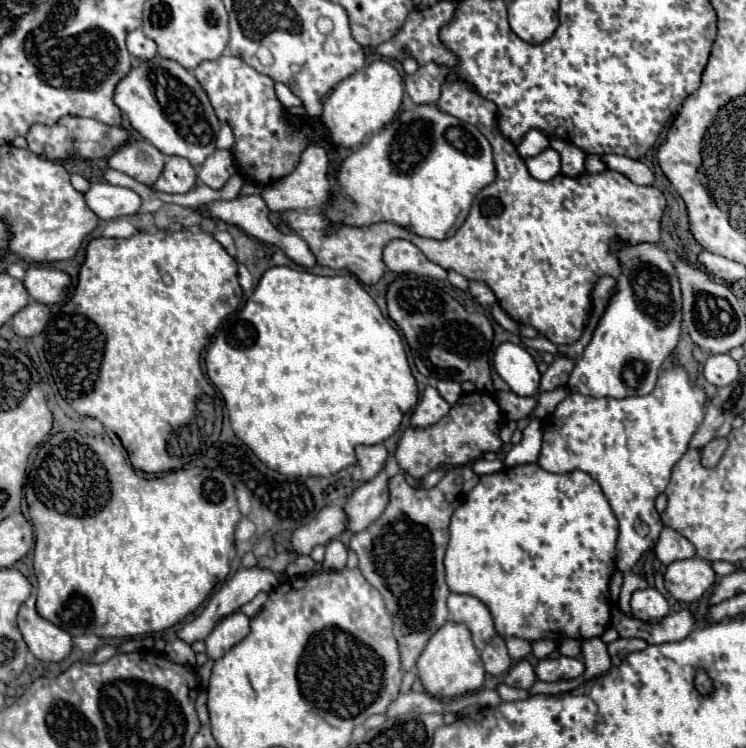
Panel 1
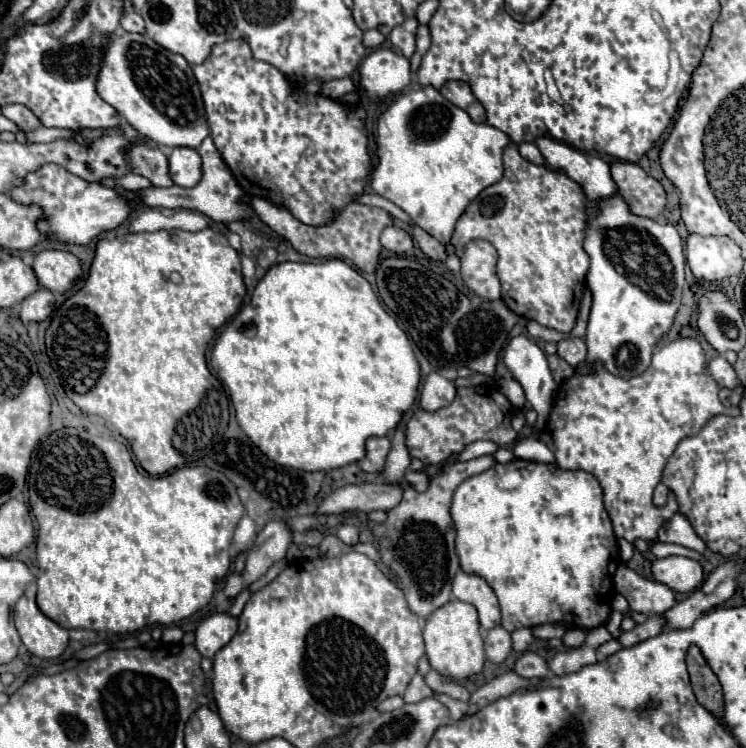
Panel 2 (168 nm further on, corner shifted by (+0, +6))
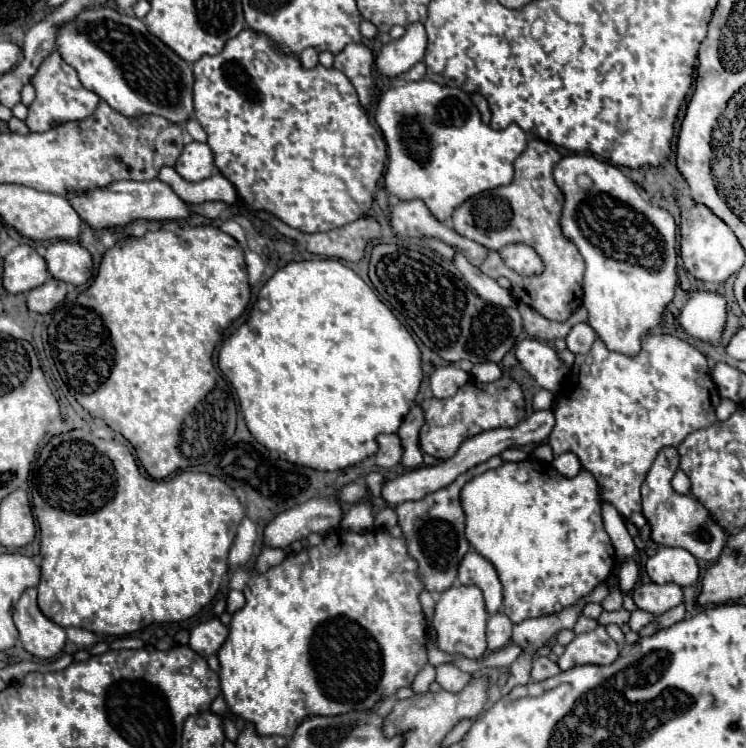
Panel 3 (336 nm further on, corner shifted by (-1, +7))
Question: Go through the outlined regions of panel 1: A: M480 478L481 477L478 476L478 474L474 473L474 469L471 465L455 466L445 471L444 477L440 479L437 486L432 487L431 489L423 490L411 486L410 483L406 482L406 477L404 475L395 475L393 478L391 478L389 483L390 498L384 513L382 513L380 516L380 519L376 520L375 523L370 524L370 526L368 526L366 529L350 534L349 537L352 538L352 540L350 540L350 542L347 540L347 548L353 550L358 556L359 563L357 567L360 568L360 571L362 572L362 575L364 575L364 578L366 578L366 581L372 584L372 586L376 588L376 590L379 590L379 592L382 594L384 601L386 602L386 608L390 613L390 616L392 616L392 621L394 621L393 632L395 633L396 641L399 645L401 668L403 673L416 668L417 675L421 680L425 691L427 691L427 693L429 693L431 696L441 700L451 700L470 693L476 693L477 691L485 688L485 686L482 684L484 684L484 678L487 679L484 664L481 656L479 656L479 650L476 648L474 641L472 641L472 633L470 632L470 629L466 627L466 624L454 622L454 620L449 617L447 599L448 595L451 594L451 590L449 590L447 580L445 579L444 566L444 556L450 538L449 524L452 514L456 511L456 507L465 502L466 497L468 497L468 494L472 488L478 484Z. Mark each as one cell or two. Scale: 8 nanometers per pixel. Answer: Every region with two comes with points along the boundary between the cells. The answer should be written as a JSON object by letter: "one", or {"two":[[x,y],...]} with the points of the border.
{"A":{"two":[[449,617],[425,643],[417,657],[416,667]]}}

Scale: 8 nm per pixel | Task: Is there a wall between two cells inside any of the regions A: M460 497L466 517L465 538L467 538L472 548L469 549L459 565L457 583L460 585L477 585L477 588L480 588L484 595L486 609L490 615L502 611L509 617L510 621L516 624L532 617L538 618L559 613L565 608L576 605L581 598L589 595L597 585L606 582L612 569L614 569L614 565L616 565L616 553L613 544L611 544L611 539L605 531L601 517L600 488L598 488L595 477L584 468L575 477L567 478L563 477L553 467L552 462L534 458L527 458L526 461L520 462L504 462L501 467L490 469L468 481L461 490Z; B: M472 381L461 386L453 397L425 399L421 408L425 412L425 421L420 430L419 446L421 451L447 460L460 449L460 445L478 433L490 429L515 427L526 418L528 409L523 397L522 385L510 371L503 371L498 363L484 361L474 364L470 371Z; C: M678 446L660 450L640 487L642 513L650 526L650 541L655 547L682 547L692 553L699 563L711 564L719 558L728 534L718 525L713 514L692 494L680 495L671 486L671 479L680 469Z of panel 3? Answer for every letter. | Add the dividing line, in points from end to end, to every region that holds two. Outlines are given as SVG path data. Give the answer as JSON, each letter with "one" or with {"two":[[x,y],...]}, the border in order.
{"A":{"two":[[472,548],[490,560],[496,570],[502,586],[502,610]]},"B":{"two":[[504,371],[495,380],[483,383],[476,380],[472,381]]},"C":"one"}

